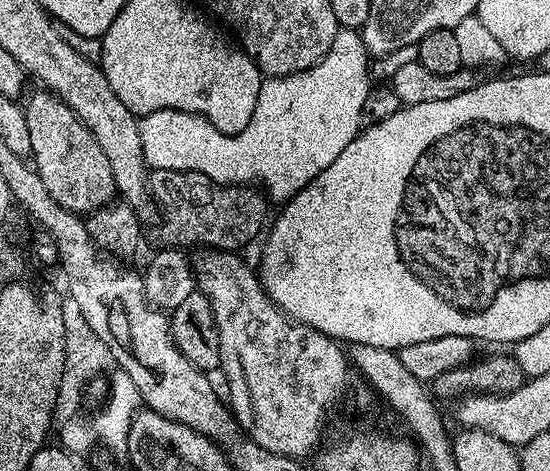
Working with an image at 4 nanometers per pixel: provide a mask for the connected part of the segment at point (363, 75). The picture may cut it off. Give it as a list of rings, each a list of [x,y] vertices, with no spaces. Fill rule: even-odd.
[[[340,28],[333,40],[333,46],[325,54],[325,58],[317,61],[312,68],[306,68],[303,72],[294,72],[288,76],[273,76],[264,79],[261,90],[257,94],[257,106],[253,110],[253,118],[249,126],[237,136],[227,136],[217,126],[213,126],[203,116],[198,116],[192,112],[178,112],[177,110],[161,110],[160,112],[150,112],[148,116],[139,120],[139,129],[141,130],[141,150],[145,154],[148,165],[152,169],[177,170],[178,172],[200,172],[202,176],[208,176],[215,184],[226,184],[228,186],[255,186],[259,184],[262,191],[266,193],[272,201],[286,202],[292,200],[309,182],[319,179],[319,175],[327,171],[330,164],[335,164],[337,158],[343,155],[345,149],[350,148],[354,140],[357,139],[361,129],[364,127],[363,111],[365,110],[365,98],[369,91],[369,53],[367,47],[363,44],[362,35],[354,28]]]

